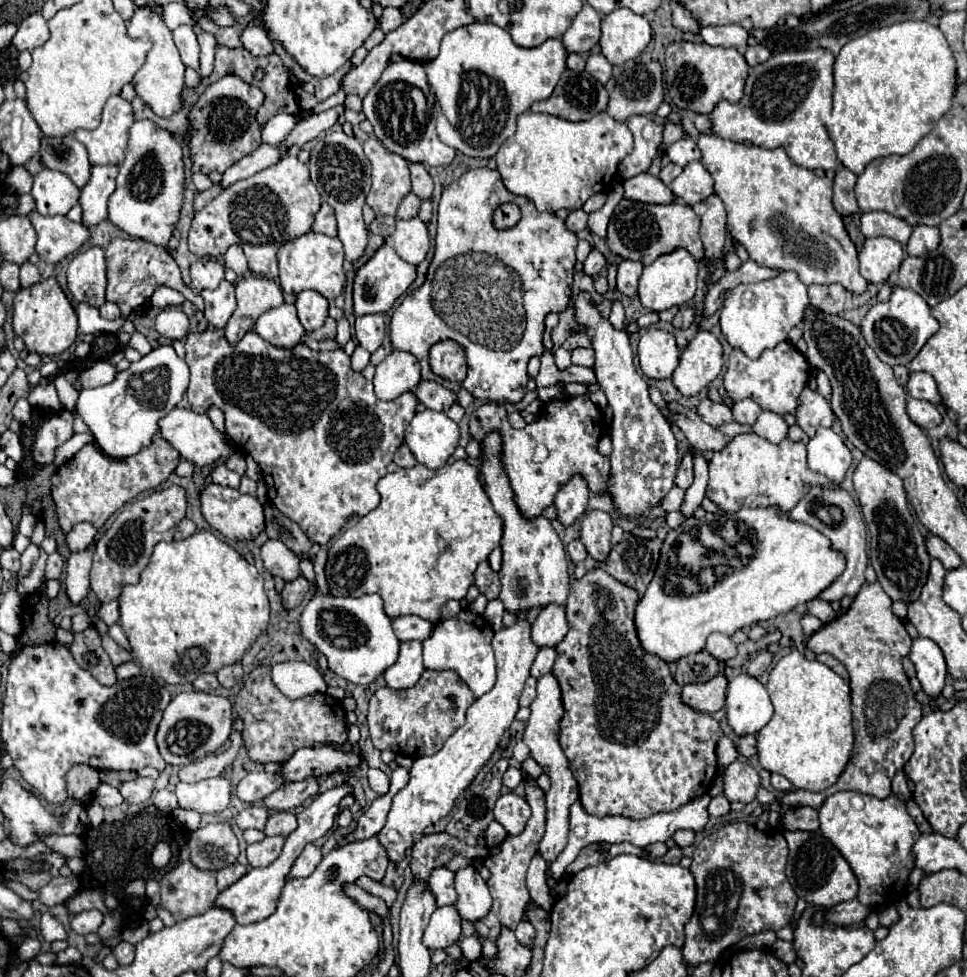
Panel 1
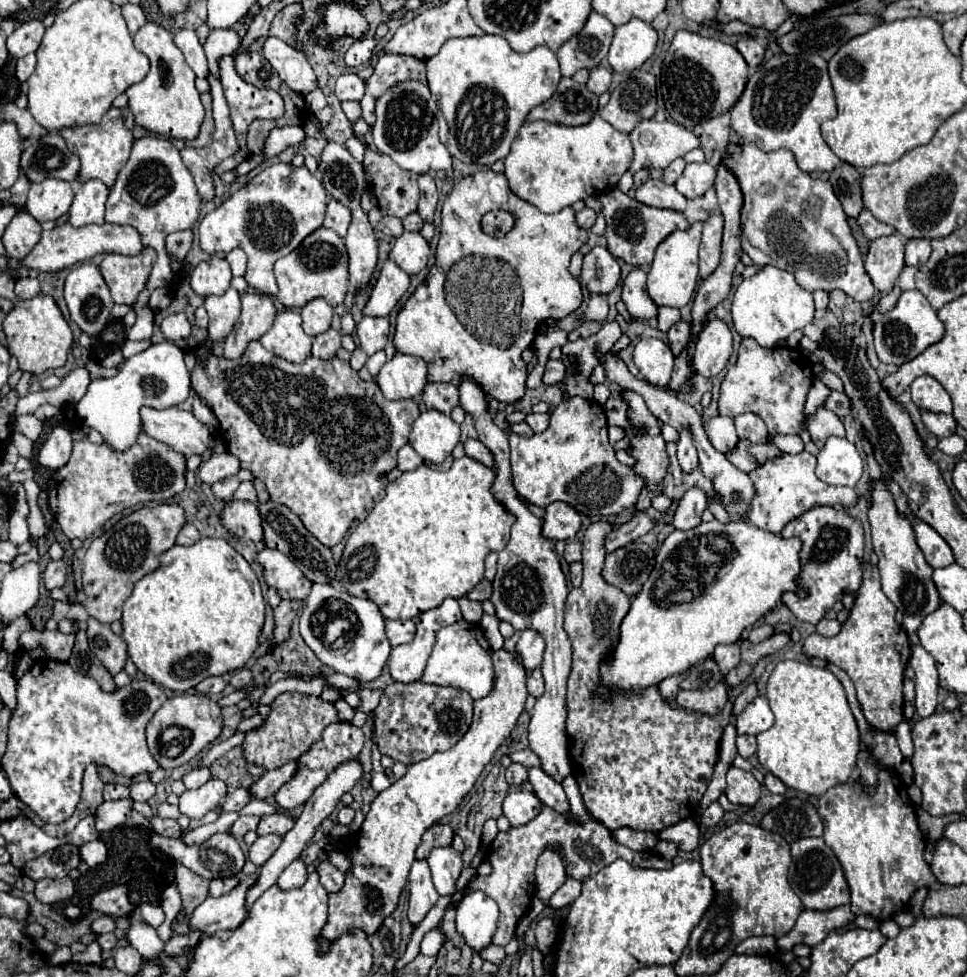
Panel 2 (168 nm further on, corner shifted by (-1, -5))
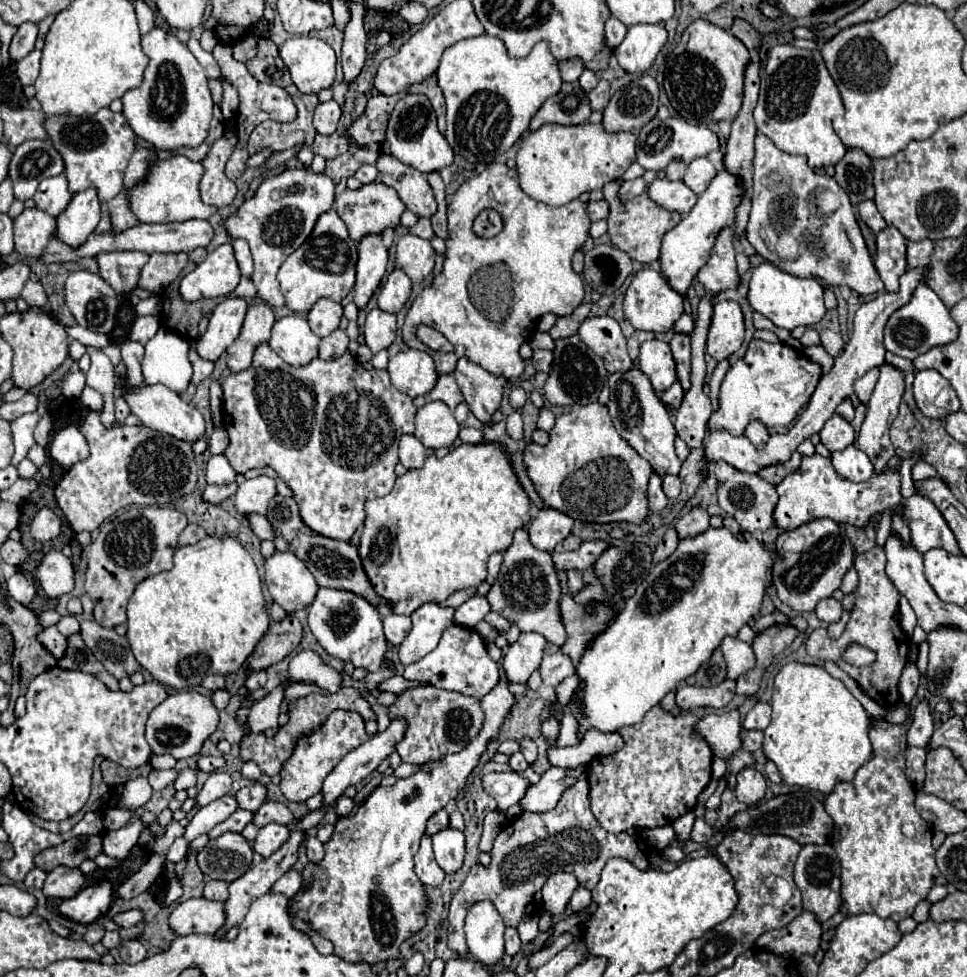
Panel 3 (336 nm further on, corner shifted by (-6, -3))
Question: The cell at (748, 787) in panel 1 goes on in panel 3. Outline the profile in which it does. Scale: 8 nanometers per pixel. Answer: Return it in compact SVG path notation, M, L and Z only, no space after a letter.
M742 769L736 775L736 797L740 803L756 805L766 795L766 779L756 769Z

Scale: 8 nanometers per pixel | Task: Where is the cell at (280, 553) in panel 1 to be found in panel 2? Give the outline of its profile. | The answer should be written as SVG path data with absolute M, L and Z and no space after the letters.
M265 547L257 561L263 565L263 579L269 587L277 589L281 599L305 601L311 591L311 581L301 573L301 569L281 551Z

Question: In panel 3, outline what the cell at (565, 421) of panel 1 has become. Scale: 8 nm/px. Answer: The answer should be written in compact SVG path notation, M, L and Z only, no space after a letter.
M602 403L574 405L568 413L556 417L546 445L526 445L524 467L540 499L572 519L584 523L642 523L648 517L646 489L654 469L616 433Z

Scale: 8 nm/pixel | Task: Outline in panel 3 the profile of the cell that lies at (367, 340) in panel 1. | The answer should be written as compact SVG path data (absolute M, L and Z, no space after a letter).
M372 309L366 317L362 333L372 353L388 349L396 337L396 317L382 309Z

